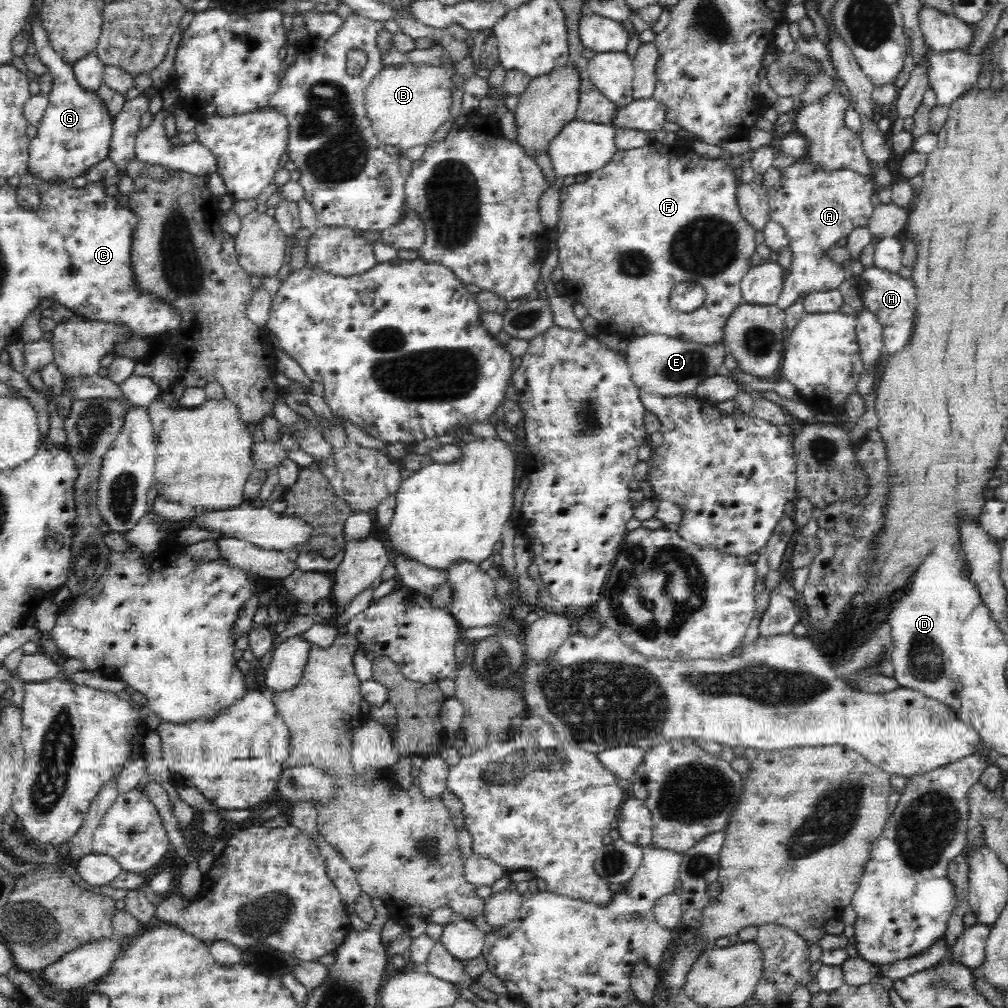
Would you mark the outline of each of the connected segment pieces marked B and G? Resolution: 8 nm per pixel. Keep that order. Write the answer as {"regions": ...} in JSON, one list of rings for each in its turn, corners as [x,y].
{"regions":[[[[404,64],[385,67],[365,90],[365,109],[378,140],[396,146],[399,150],[400,172],[410,174],[412,160],[406,152],[420,144],[427,145],[430,138],[450,116],[452,108],[452,81],[444,68],[430,68],[428,64]]],[[[34,14],[29,28],[37,56],[53,76],[53,87],[48,96],[49,103],[44,116],[37,124],[38,135],[29,142],[28,173],[33,173],[43,180],[73,179],[83,174],[88,166],[92,167],[108,157],[113,118],[108,115],[108,110],[104,109],[97,93],[90,93],[79,85],[72,64],[64,62],[53,50],[48,33],[41,25],[39,14]]]]}

